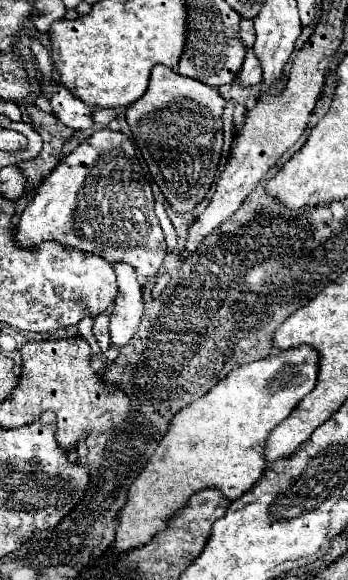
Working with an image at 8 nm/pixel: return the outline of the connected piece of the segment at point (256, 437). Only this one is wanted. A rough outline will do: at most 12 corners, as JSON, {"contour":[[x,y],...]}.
{"contour":[[309,346],[181,408],[117,516],[121,554],[193,492],[231,502],[317,382]]}

